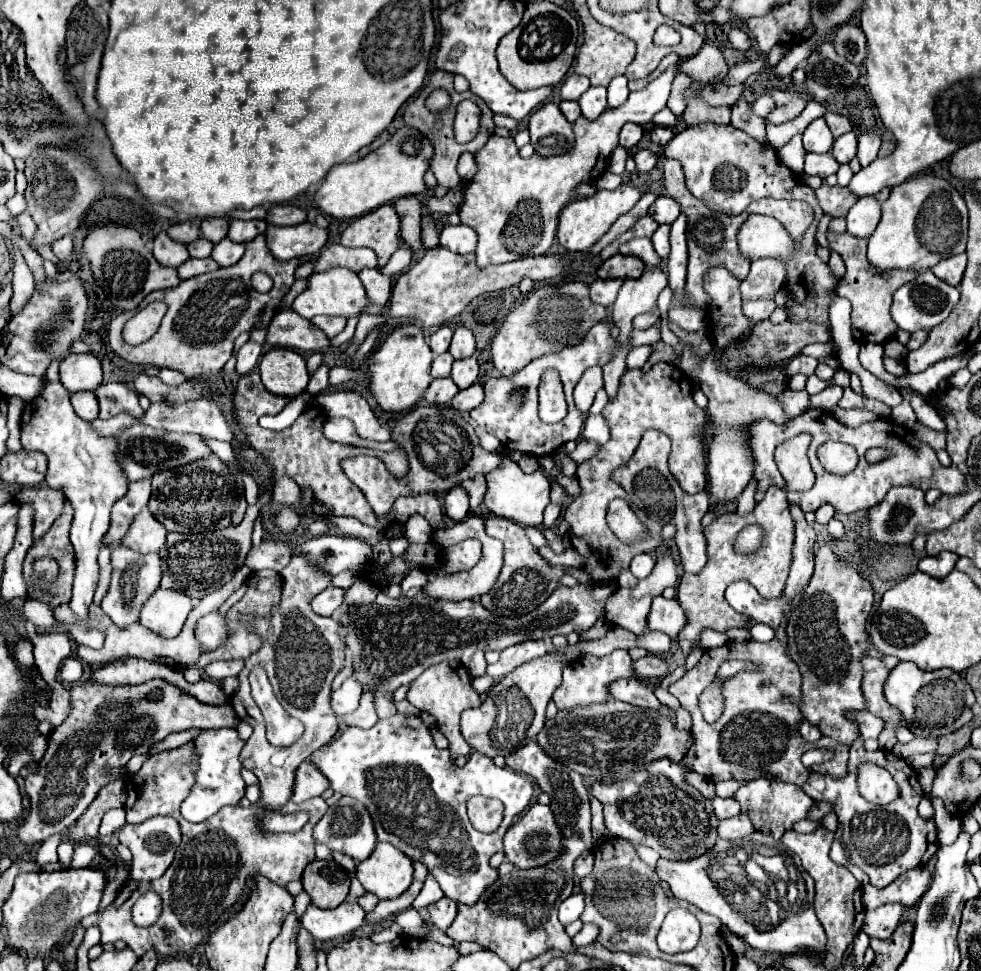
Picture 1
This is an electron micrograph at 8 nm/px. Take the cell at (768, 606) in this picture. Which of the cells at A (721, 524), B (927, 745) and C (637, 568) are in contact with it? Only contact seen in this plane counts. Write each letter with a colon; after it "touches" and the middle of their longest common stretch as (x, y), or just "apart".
A: touches (755, 589)
B: apart
C: apart

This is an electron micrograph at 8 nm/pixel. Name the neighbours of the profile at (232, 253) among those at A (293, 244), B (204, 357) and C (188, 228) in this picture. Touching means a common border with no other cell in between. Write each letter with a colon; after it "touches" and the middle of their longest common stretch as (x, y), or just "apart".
A: apart
B: touches (239, 258)
C: apart

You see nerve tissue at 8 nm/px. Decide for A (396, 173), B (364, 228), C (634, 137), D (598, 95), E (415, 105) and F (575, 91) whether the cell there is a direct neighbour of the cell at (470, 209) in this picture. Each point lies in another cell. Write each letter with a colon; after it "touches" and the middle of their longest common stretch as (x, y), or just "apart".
A: apart
B: apart
C: touches (623, 126)
D: touches (593, 119)
E: touches (485, 144)
F: apart

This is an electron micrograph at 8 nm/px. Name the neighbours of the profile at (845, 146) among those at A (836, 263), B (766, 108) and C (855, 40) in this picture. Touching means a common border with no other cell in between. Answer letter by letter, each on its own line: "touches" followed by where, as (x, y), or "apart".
A: apart
B: apart
C: apart

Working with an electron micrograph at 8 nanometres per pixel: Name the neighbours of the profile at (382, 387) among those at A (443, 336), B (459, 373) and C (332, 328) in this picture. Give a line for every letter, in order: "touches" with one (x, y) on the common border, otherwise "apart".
A: touches (430, 347)
B: apart
C: apart

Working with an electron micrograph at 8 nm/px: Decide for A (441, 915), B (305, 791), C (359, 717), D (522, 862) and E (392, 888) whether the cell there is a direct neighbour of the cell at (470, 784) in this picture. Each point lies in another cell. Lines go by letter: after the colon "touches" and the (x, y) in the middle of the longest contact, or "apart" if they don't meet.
A: touches (452, 899)
B: touches (320, 772)
C: touches (364, 727)
D: touches (513, 824)
E: touches (397, 849)

